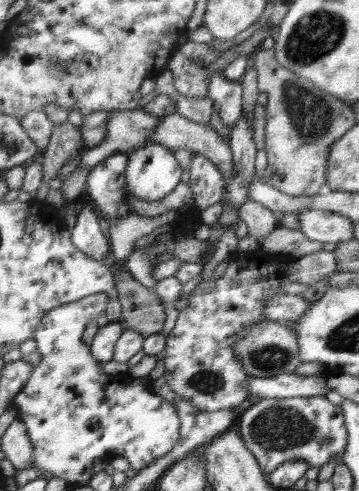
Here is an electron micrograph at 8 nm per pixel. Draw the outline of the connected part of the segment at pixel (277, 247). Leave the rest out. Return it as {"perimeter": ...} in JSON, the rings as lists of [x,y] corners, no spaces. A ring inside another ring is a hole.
{"perimeter":[[[283,225],[274,229],[259,243],[260,251],[270,251],[271,254],[290,255],[296,258],[323,251],[322,242],[312,241],[302,231],[285,228]]]}

